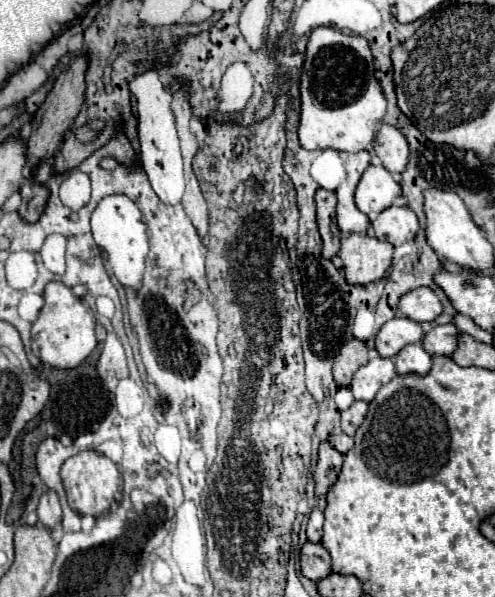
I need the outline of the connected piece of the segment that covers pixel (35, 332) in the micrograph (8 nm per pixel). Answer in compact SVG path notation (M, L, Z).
M50 282L44 290L44 306L32 324L32 352L42 364L50 364L52 368L76 368L92 354L98 344L94 336L94 324L94 312L90 312L68 286L62 282Z

